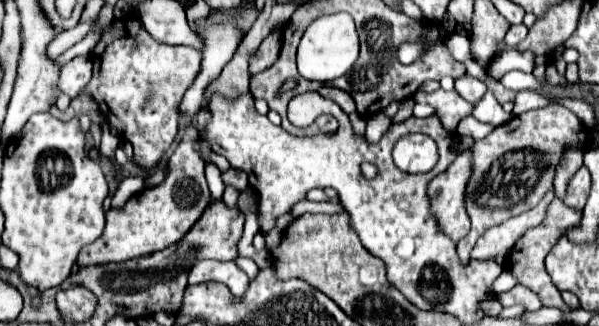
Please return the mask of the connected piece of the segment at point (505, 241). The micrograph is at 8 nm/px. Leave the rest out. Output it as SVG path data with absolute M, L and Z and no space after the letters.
M552 187L534 209L530 209L514 219L508 219L506 223L500 223L498 227L488 229L478 239L478 243L474 245L474 251L470 255L474 259L496 259L500 253L510 251L512 245L516 243L516 239L522 237L526 229L536 227L544 219L544 213L554 198L554 187Z

